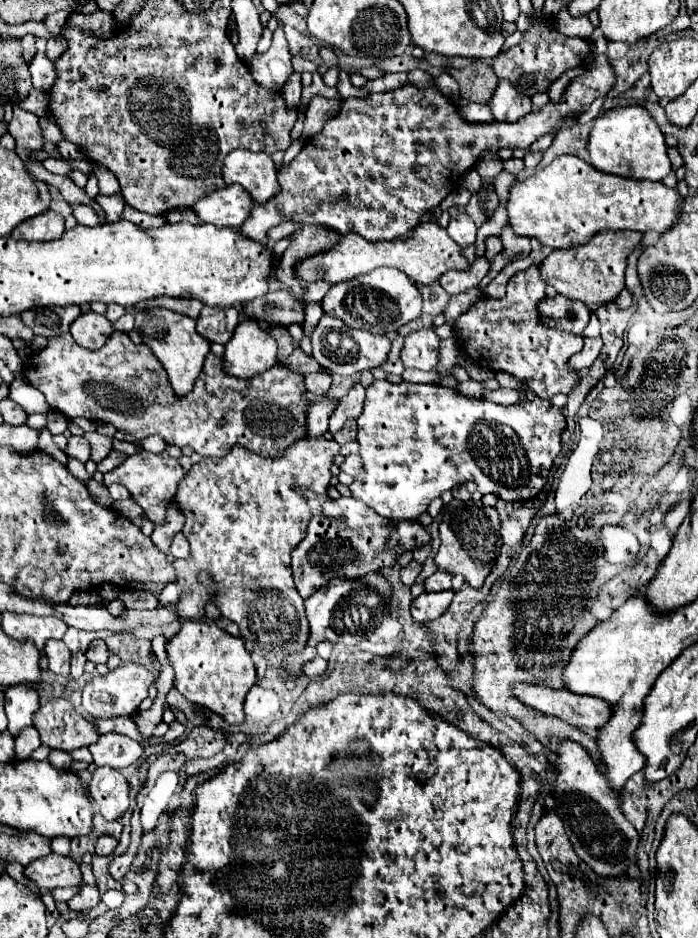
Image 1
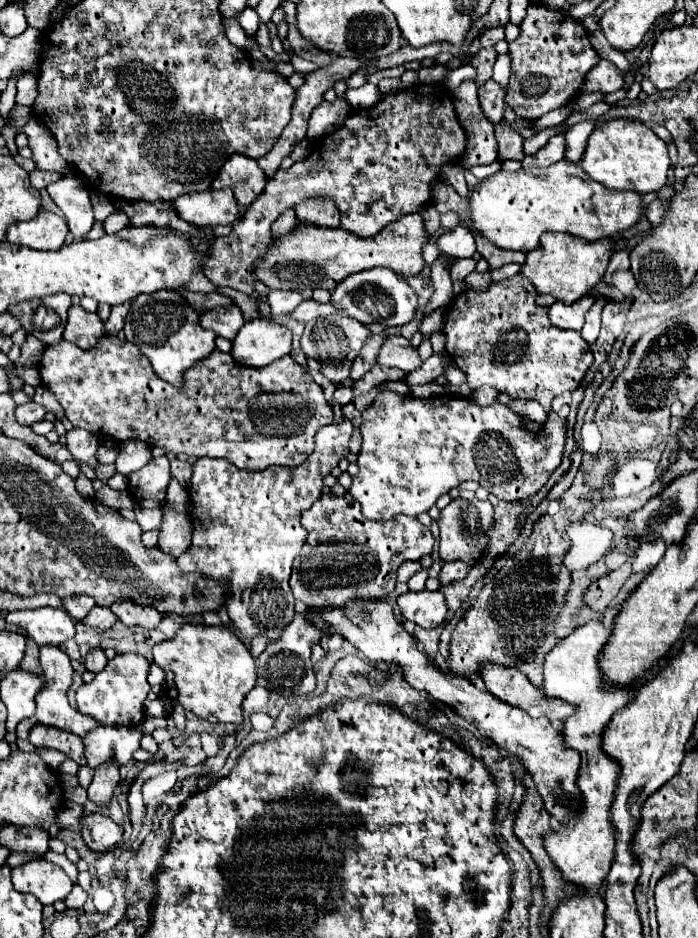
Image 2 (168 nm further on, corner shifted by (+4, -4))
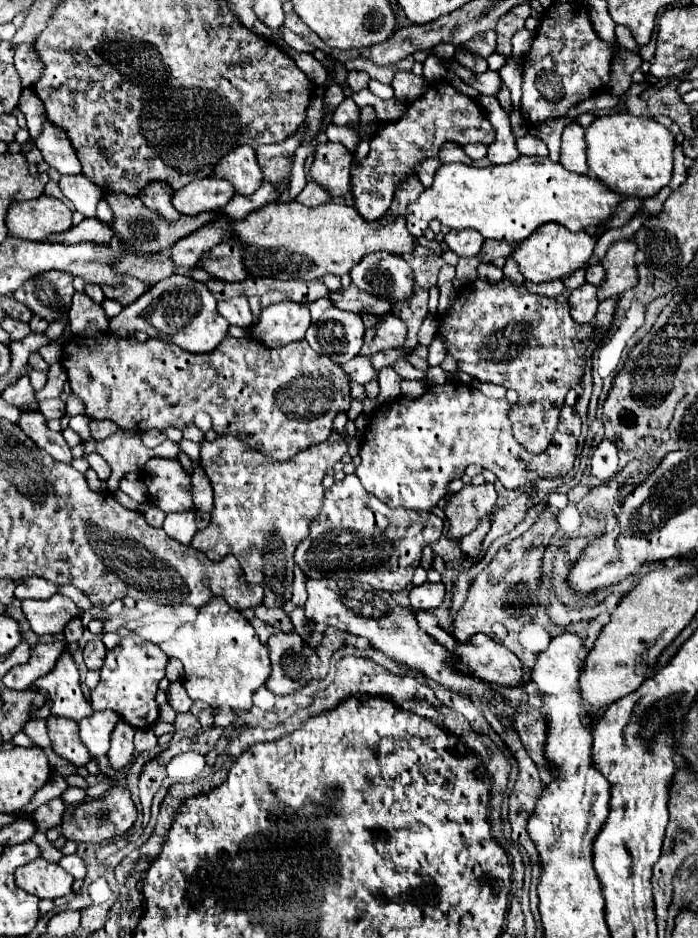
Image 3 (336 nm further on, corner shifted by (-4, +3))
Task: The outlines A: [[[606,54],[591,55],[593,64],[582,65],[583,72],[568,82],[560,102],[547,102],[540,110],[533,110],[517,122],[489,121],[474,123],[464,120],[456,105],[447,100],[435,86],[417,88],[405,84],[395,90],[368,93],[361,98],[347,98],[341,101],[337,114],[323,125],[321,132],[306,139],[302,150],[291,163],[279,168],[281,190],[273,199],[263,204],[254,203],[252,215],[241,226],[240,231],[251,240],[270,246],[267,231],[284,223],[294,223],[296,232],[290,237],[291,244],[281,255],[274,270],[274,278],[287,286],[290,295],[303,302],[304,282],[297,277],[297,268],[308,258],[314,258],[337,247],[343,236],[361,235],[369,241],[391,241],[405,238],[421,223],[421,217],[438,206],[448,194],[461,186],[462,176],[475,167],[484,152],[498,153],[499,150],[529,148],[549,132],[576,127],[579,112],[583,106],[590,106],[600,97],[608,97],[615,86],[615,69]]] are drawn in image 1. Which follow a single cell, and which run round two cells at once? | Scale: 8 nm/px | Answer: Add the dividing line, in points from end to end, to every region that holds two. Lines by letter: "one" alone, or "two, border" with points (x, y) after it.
A: two, border (297, 226), (304, 223), (324, 226), (334, 230), (341, 237)

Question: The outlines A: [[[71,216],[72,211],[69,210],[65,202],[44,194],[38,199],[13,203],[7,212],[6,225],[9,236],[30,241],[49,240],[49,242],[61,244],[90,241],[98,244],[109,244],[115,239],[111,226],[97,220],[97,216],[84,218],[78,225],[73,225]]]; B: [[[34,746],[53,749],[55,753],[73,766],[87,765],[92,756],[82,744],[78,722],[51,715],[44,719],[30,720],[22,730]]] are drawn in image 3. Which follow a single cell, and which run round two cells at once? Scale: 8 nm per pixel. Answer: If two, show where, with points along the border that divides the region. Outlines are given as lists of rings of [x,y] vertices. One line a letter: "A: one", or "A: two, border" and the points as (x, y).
A: two, border (72, 224), (67, 230), (52, 235), (48, 239)
B: two, border (46, 720), (47, 736), (53, 748)

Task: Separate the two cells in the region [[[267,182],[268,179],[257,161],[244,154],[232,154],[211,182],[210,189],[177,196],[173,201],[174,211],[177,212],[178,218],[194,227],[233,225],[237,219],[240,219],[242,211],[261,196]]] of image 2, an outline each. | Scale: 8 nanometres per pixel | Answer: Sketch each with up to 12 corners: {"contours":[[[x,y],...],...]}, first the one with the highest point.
{"contours":[[[232,154],[210,189],[230,188],[244,210],[267,182],[257,161]],[[230,188],[173,201],[190,226],[227,226],[242,209]]]}

